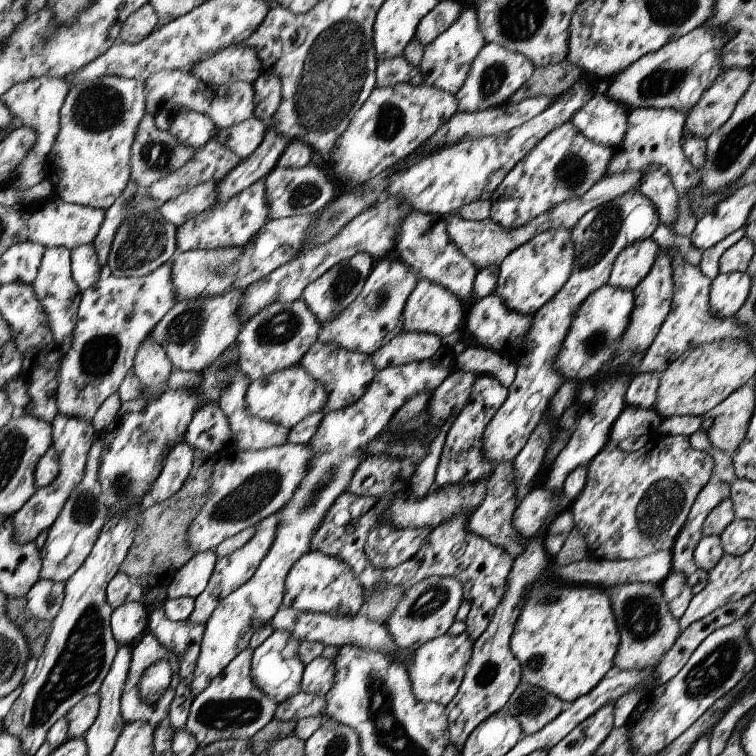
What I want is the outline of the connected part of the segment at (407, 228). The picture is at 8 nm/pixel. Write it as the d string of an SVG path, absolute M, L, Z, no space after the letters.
M412 211L402 220L402 228L396 236L395 250L419 279L428 279L445 286L462 300L470 300L474 294L474 280L479 270L464 256L447 234L446 216Z

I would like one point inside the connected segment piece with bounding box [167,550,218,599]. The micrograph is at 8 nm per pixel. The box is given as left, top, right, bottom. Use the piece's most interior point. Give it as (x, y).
(190, 580)

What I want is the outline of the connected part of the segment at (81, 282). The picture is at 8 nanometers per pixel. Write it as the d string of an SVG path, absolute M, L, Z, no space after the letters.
M86 244L71 251L71 273L81 291L94 286L105 275L98 264L98 254L93 244Z

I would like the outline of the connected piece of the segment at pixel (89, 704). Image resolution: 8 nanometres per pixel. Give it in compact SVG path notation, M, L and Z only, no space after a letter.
M99 693L85 696L77 706L74 706L66 716L68 720L68 739L80 738L88 734L88 730L97 720L100 714L101 700Z

